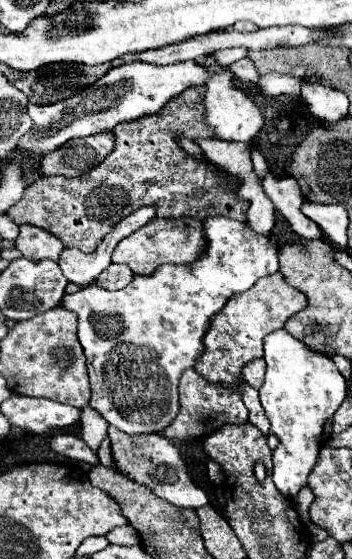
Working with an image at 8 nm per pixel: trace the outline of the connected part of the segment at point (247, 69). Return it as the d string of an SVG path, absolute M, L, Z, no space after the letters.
M245 57L245 59L237 61L237 63L235 63L233 67L229 67L229 69L235 73L235 77L237 77L237 79L257 83L257 69L255 69L255 65L251 63L251 59L249 59L249 57Z

